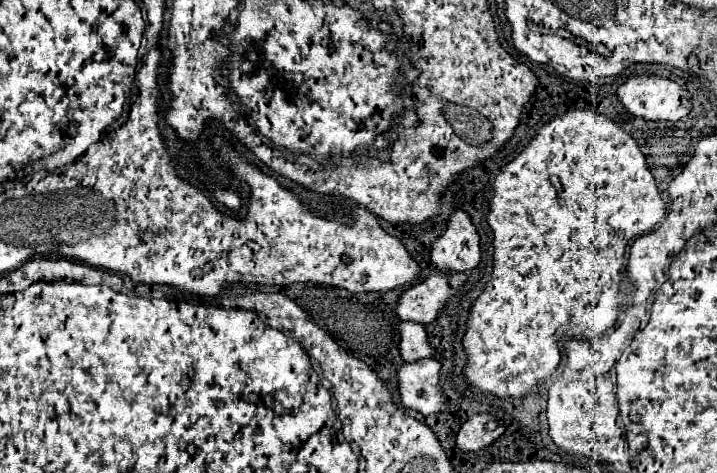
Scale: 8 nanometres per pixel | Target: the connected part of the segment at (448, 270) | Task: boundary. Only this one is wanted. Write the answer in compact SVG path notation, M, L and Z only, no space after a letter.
M456 211L448 219L448 229L432 245L432 263L444 275L452 275L476 269L480 257L480 237L476 227L464 211Z

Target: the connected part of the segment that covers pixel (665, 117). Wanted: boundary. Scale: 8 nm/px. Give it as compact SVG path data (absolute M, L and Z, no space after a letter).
M656 75L628 79L618 89L618 99L632 115L648 121L678 121L692 111L688 91Z

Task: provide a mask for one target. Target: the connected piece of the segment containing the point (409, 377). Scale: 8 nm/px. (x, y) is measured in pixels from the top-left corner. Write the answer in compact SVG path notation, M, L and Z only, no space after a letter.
M422 359L420 363L404 363L398 371L402 403L422 415L438 415L446 409L440 387L440 363Z

